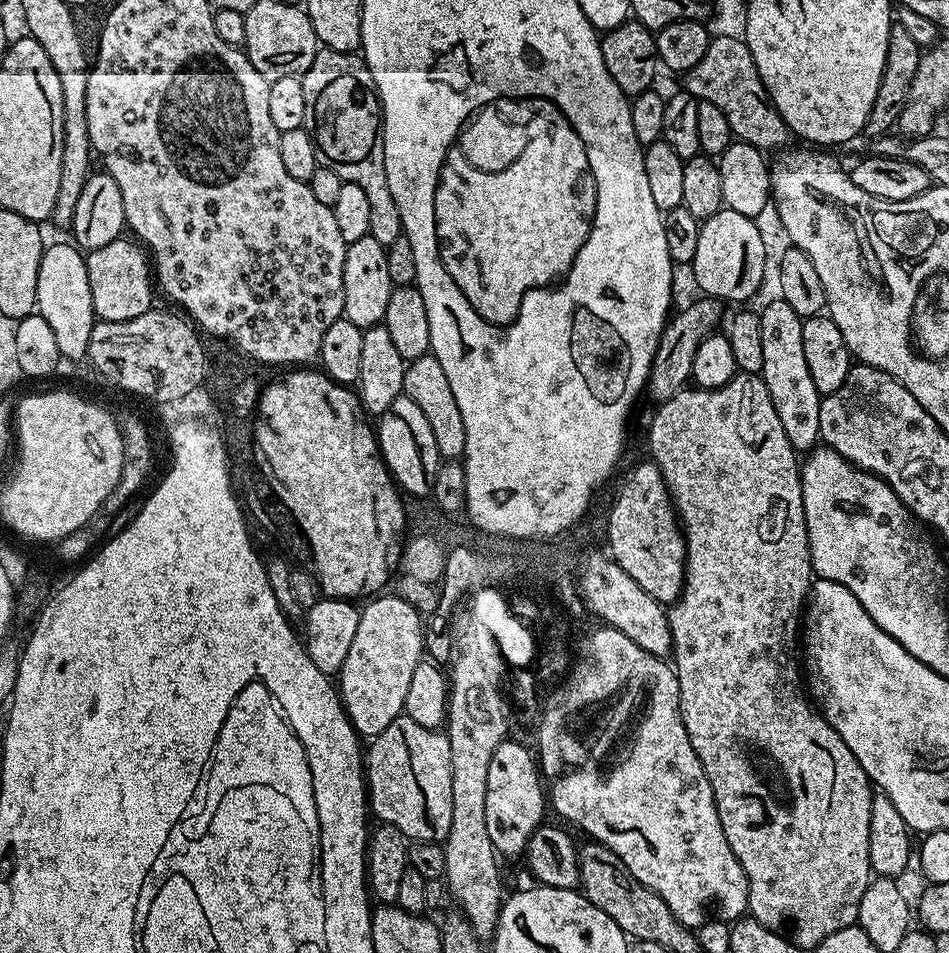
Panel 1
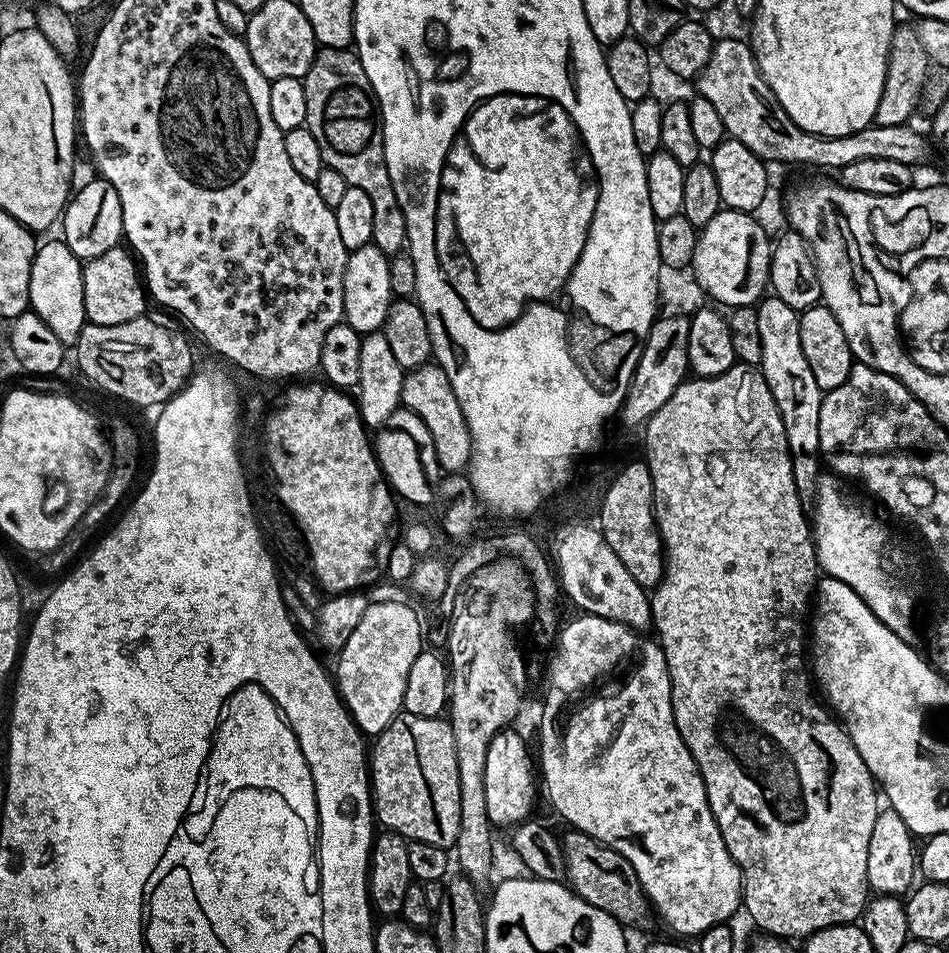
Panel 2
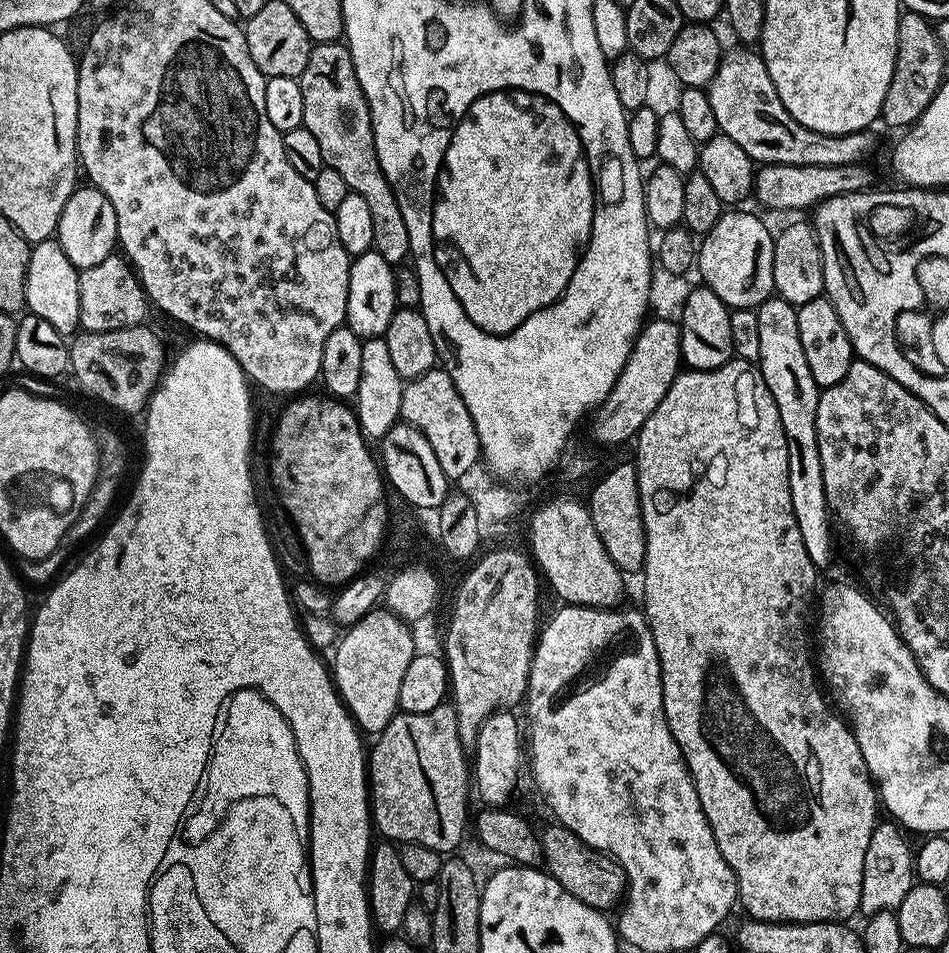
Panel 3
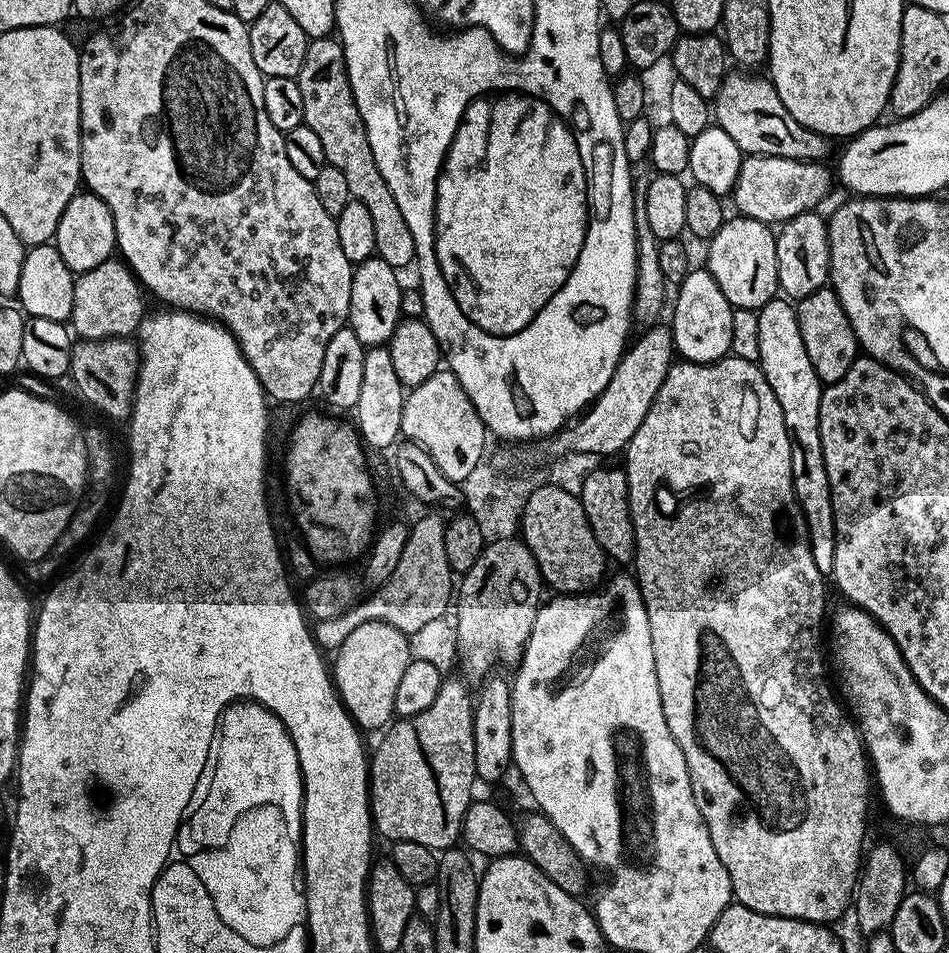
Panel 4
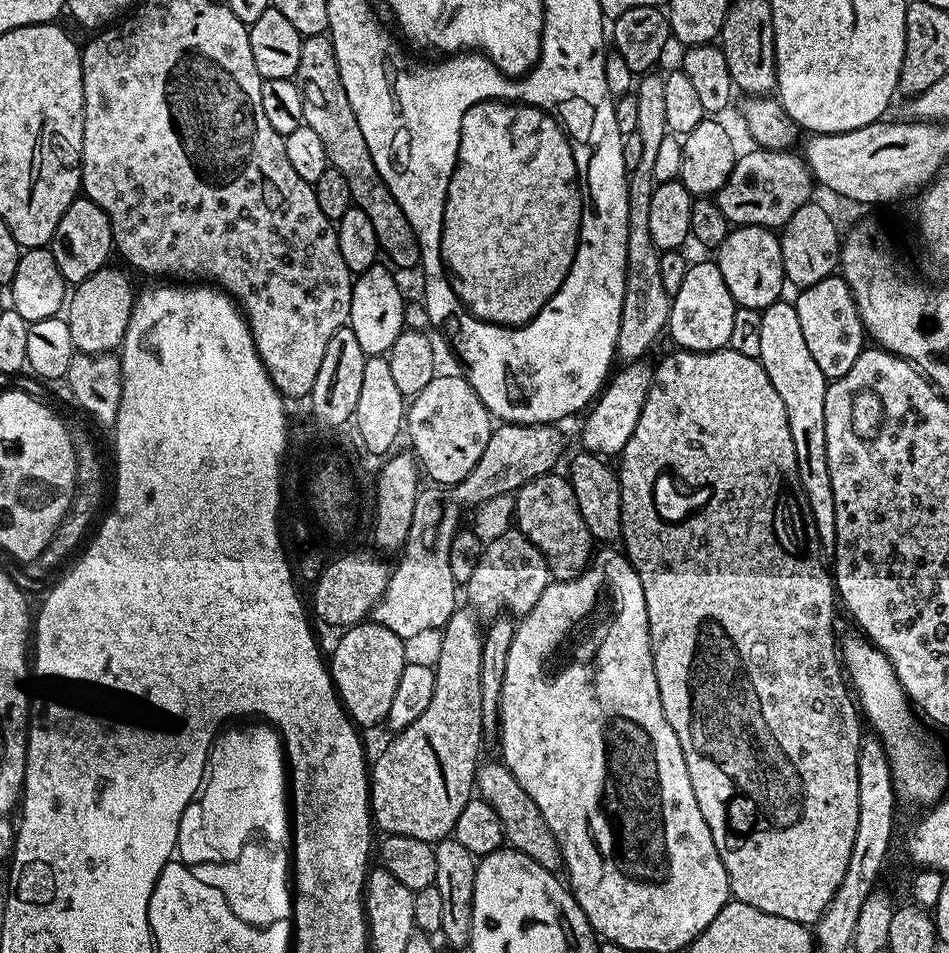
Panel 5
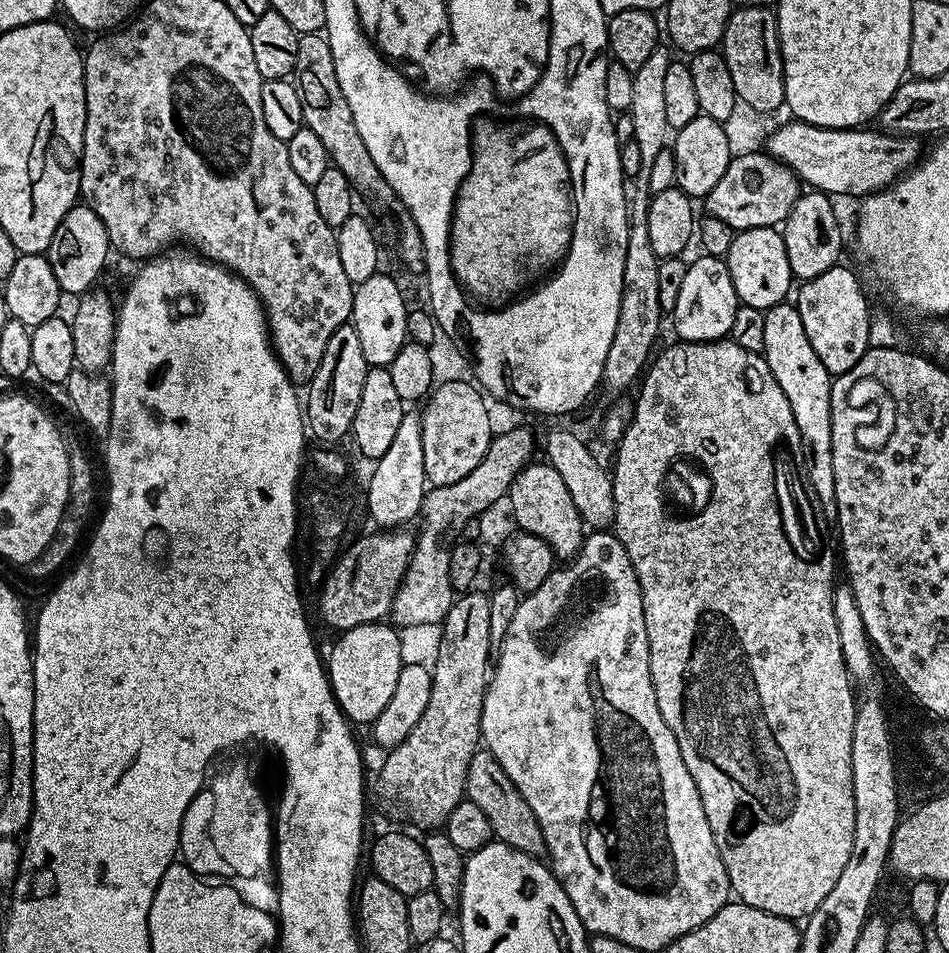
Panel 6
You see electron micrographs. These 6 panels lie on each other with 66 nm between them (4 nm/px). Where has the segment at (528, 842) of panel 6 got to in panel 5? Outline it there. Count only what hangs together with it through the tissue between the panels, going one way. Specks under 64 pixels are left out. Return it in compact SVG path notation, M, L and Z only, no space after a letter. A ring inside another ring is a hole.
M496 759L489 764L481 763L476 770L474 788L479 799L485 800L494 810L494 814L498 814L502 822L504 840L511 847L534 858L534 862L538 862L538 866L542 866L547 872L559 873L564 868L564 855L560 853L560 847L550 826L546 826L546 818L542 818L542 810L534 806L534 798L530 798L530 794L526 794L526 790L518 786L518 778L514 778L512 771L503 762Z

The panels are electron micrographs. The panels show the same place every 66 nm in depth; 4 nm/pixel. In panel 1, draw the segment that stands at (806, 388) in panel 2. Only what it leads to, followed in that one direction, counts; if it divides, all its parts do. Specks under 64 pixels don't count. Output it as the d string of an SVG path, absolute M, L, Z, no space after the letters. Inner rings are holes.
M773 298L765 308L761 307L759 314L762 322L762 379L774 402L774 410L778 410L778 419L782 421L782 430L786 430L786 438L790 438L797 453L804 454L817 447L820 440L818 414L822 399L814 386L814 378L810 378L806 354L802 354L804 320L779 298Z

